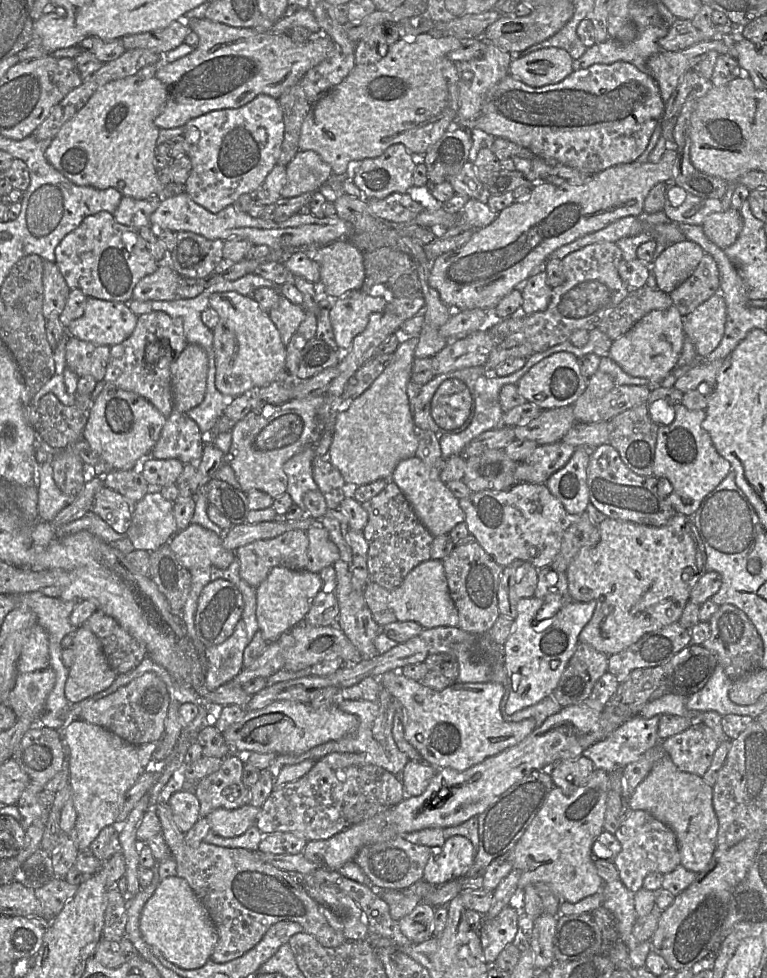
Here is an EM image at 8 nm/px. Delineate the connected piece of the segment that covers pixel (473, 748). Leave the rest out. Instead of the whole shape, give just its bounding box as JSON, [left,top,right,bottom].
[377,671,537,771]

